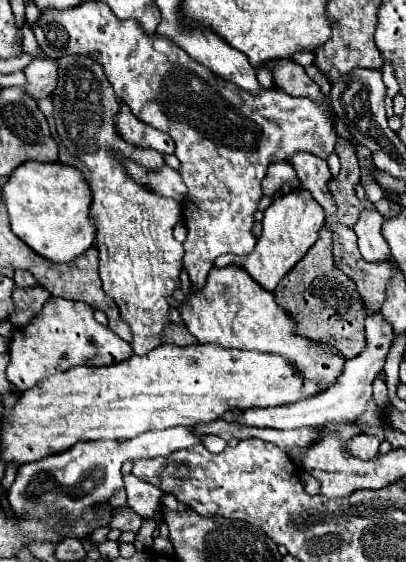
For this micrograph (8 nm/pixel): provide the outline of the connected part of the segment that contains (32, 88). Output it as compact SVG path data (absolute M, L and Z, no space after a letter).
M34 59L30 61L30 65L24 69L26 75L26 85L24 91L28 97L32 97L34 101L40 101L44 97L48 97L54 91L58 73L56 73L56 65L50 59Z

